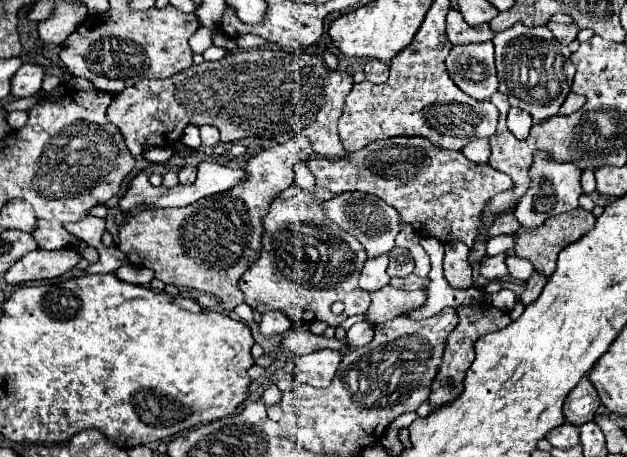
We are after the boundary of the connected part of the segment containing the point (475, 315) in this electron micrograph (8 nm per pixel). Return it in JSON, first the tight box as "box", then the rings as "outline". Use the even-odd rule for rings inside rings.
{"box":[429,302,511,408],"outline":[[[479,302],[479,304],[469,304],[469,306],[459,306],[457,308],[457,314],[459,314],[459,324],[457,328],[449,334],[447,338],[447,344],[445,344],[445,352],[443,352],[443,360],[439,364],[439,372],[431,384],[431,396],[429,396],[429,404],[431,408],[441,408],[453,400],[457,400],[461,394],[463,394],[463,380],[465,380],[465,374],[469,370],[469,366],[473,364],[475,360],[475,352],[473,352],[473,344],[483,336],[483,334],[489,334],[489,332],[495,332],[495,330],[501,330],[505,326],[511,324],[511,318],[505,310],[499,310],[495,308],[491,302]]]}

